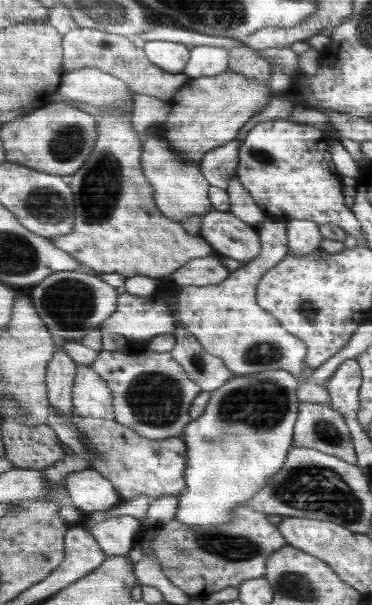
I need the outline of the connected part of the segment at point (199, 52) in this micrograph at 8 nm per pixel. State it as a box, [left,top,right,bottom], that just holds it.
[184,45,230,79]

